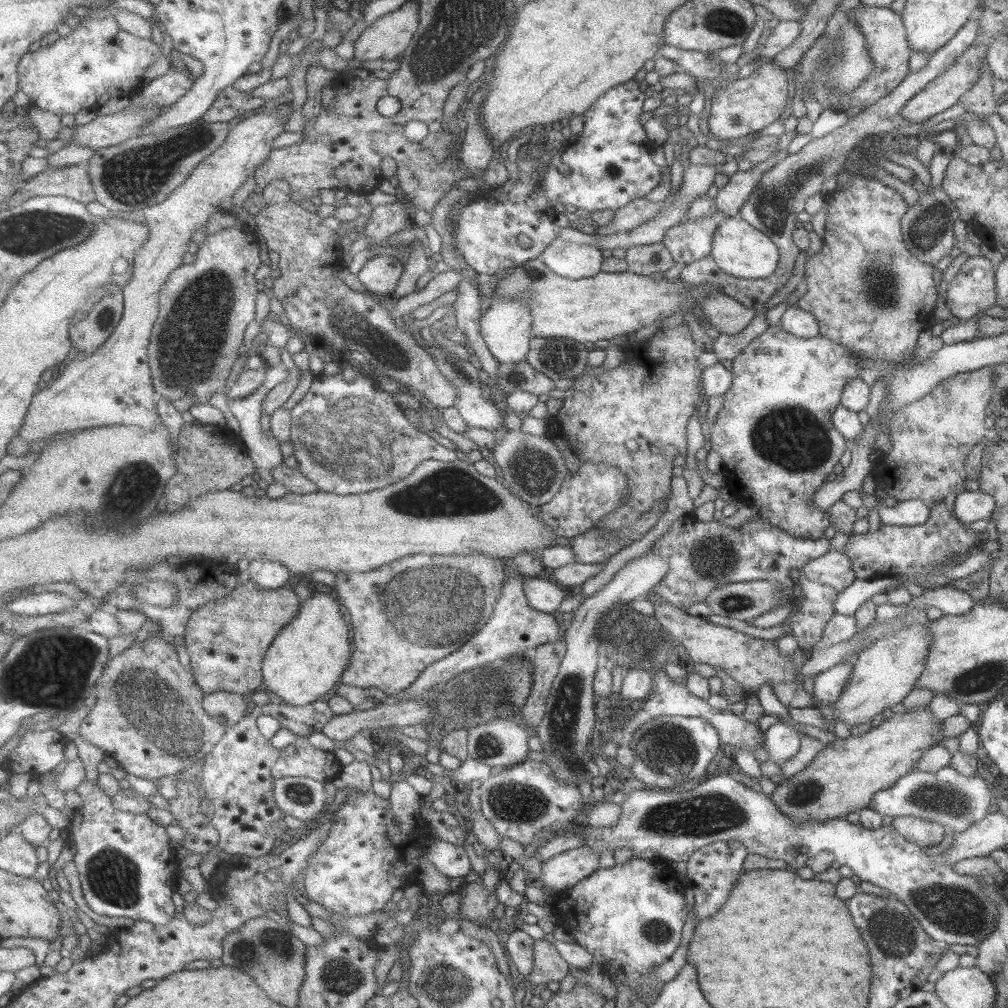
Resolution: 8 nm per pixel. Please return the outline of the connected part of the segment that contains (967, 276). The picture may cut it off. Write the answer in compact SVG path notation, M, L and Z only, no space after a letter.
M972 256L961 266L957 275L948 284L945 303L954 316L968 320L975 314L988 310L991 306L997 305L995 266L988 257Z

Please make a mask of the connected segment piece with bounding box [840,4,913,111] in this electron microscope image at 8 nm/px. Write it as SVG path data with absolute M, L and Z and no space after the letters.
M861 4L851 14L853 14L855 22L859 25L860 31L866 37L866 51L870 53L870 57L874 61L874 70L870 72L869 78L866 78L858 88L854 88L850 94L846 94L840 100L842 111L855 106L864 109L890 94L910 74L911 70L908 59L913 54L902 18L891 8L872 7Z

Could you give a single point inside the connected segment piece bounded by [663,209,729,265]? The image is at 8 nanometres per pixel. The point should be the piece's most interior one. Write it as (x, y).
(688, 241)

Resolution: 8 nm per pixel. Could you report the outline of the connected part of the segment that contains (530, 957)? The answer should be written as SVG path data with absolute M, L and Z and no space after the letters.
M519 926L510 932L506 948L520 976L523 978L527 979L534 973L537 942L536 938L529 932L526 932L526 930L522 930Z

